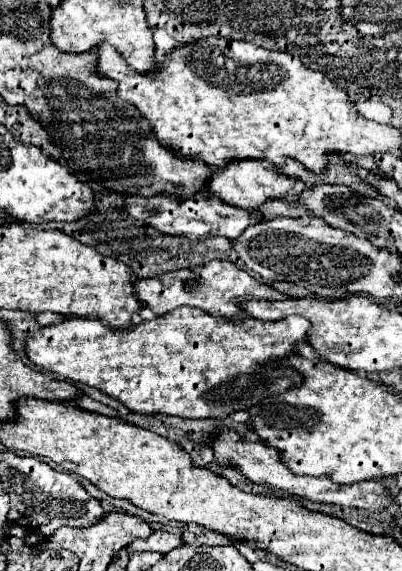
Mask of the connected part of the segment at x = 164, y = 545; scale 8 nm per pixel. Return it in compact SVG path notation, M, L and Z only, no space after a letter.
M154 531L148 539L136 539L132 541L132 545L126 547L128 553L134 553L134 551L158 551L162 555L166 555L168 551L176 549L182 545L182 539L178 535L172 535L172 533L166 533L166 531Z

